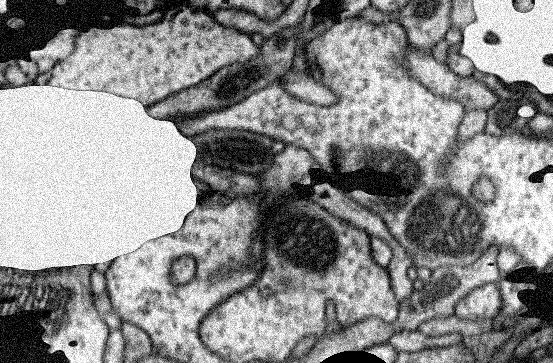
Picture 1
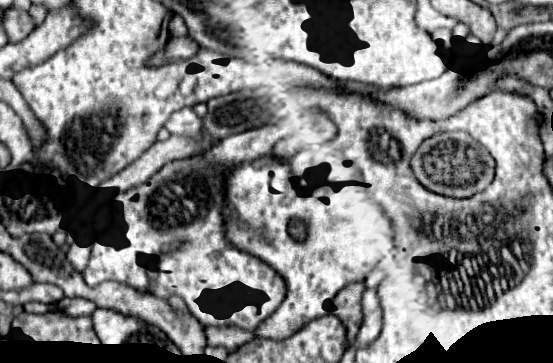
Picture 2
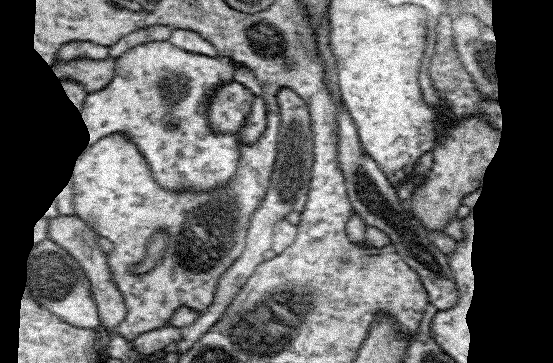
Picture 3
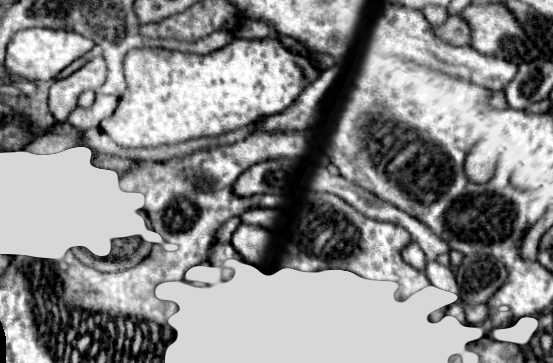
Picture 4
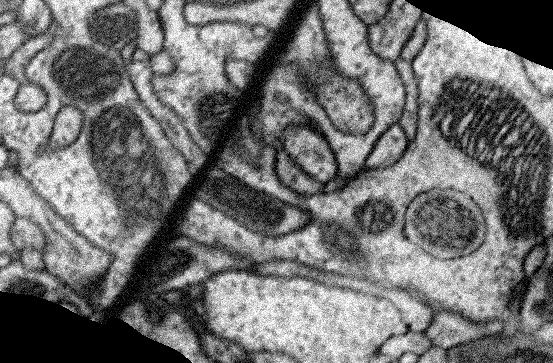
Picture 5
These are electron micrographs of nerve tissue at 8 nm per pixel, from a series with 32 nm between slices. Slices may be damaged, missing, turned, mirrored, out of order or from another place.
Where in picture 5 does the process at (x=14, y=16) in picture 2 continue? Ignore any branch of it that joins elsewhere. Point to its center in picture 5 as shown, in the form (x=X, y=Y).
(x=22, y=231)

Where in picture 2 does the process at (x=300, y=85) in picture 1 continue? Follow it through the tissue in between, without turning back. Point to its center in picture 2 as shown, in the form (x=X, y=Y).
(x=179, y=49)

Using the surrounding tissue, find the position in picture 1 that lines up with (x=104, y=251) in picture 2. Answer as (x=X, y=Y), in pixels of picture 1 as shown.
(x=378, y=286)

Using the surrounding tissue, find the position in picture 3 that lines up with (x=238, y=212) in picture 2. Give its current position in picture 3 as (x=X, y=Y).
(x=191, y=181)

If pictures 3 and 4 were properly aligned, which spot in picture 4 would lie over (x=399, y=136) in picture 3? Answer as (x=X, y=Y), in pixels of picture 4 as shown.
(x=267, y=71)

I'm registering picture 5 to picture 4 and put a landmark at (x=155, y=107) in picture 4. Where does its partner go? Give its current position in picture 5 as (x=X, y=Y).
(x=350, y=325)

